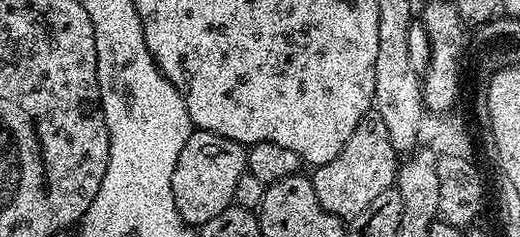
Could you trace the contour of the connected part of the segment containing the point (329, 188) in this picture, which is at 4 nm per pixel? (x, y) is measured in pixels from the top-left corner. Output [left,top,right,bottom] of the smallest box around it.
[310,114,399,218]

